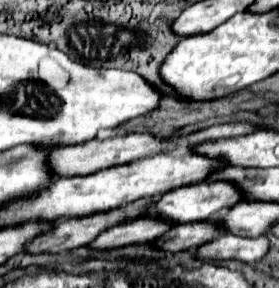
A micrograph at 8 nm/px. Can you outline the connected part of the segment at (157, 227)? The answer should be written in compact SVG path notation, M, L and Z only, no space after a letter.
M130 220L130 222L122 222L118 226L112 226L104 232L100 232L88 246L92 250L112 250L112 248L122 248L122 246L130 246L130 244L144 244L150 242L158 236L162 236L166 230L170 230L172 226L162 222L162 220Z

